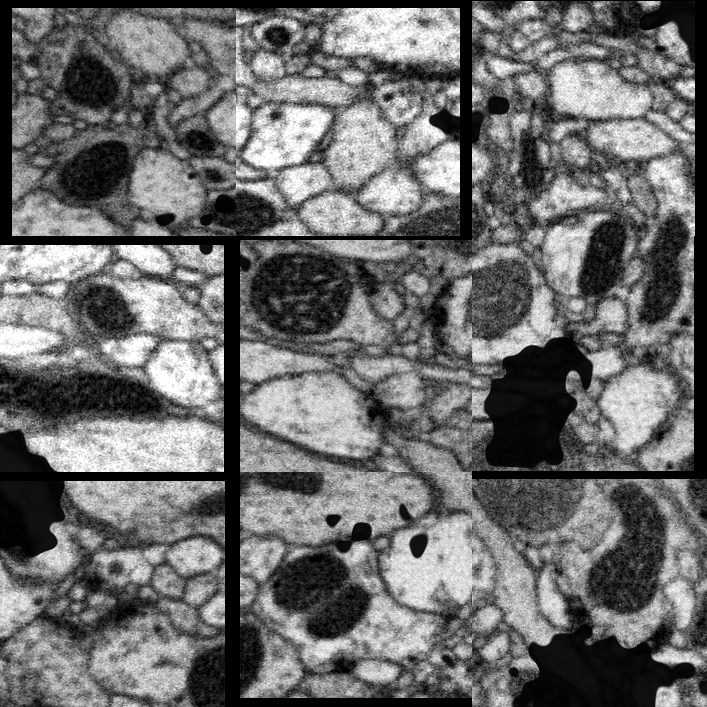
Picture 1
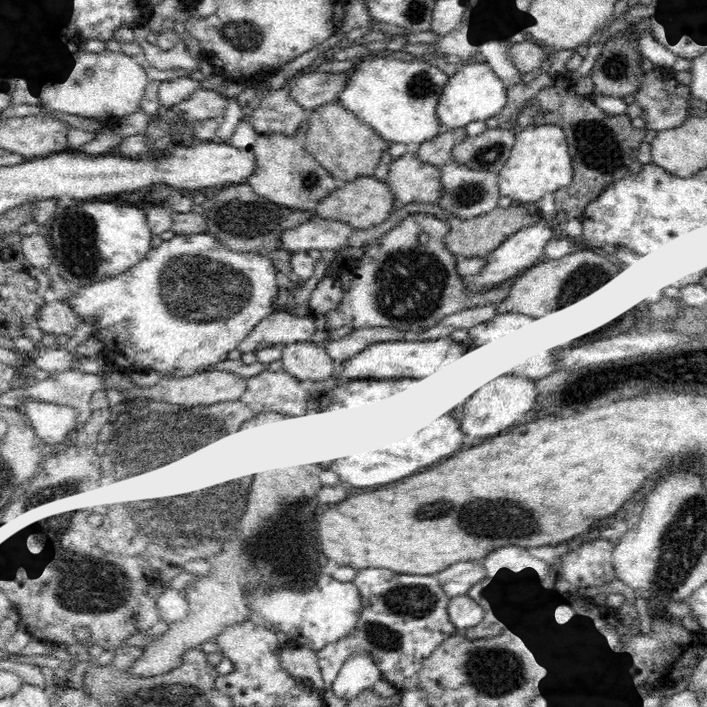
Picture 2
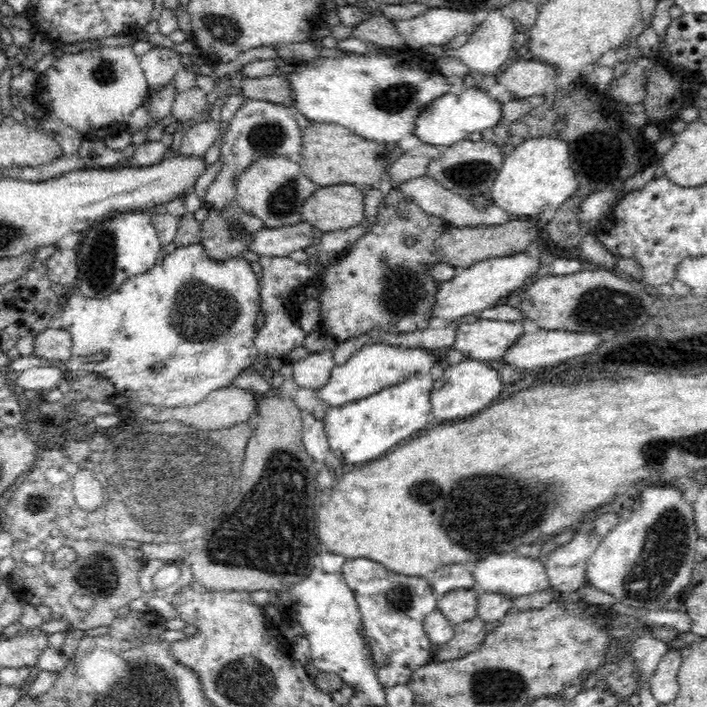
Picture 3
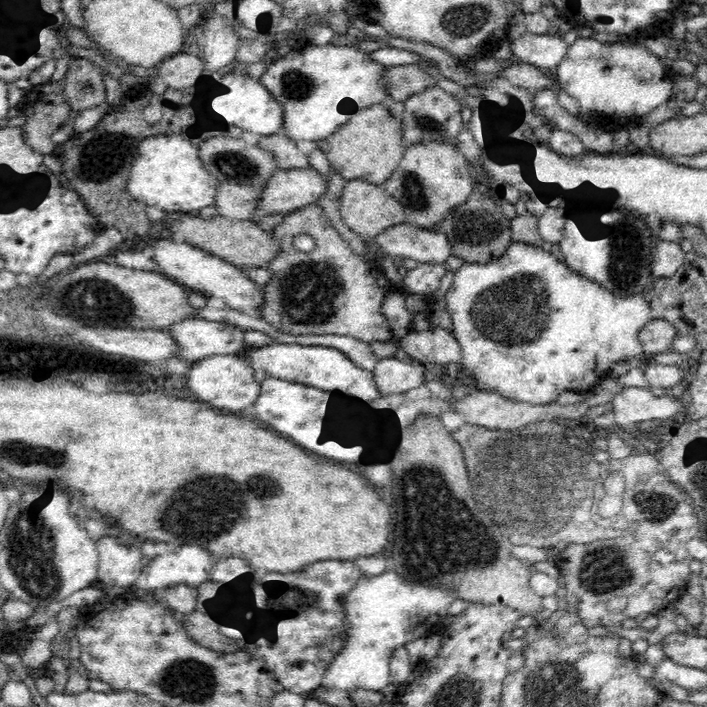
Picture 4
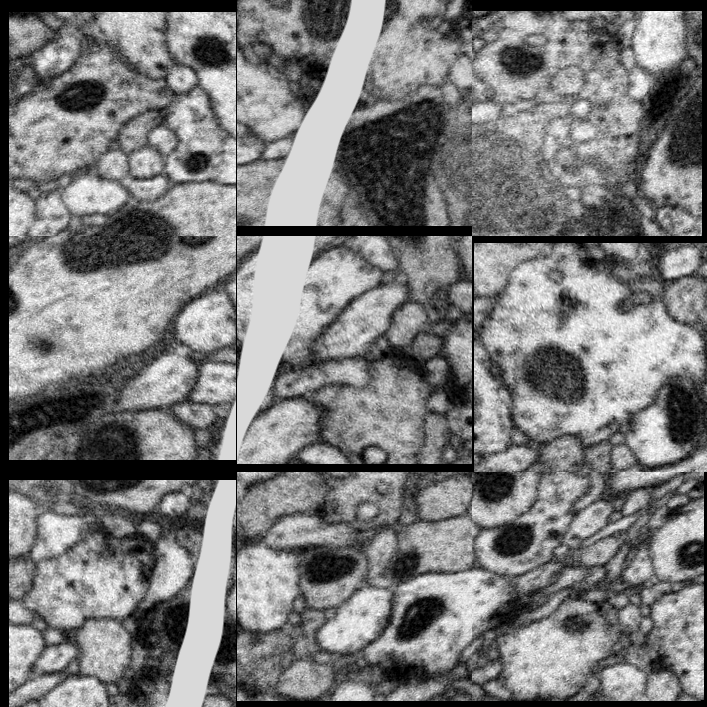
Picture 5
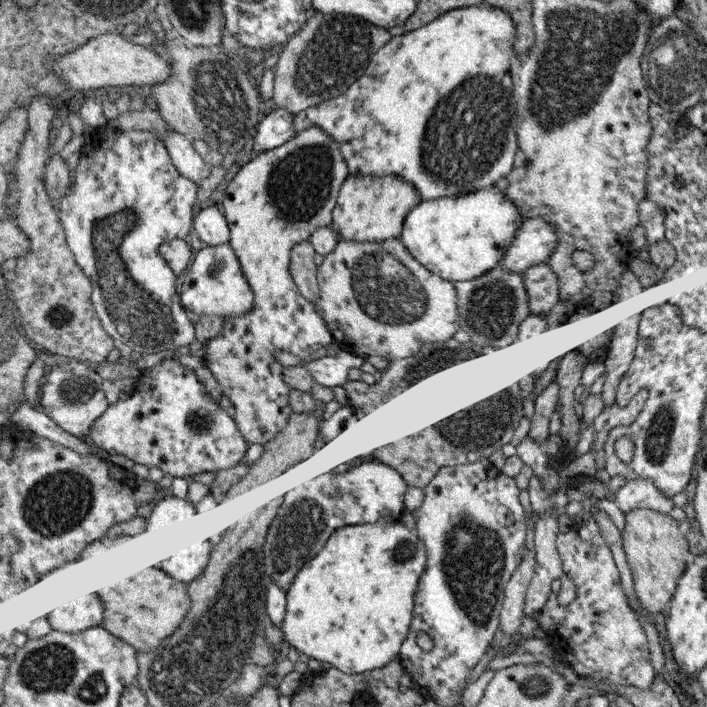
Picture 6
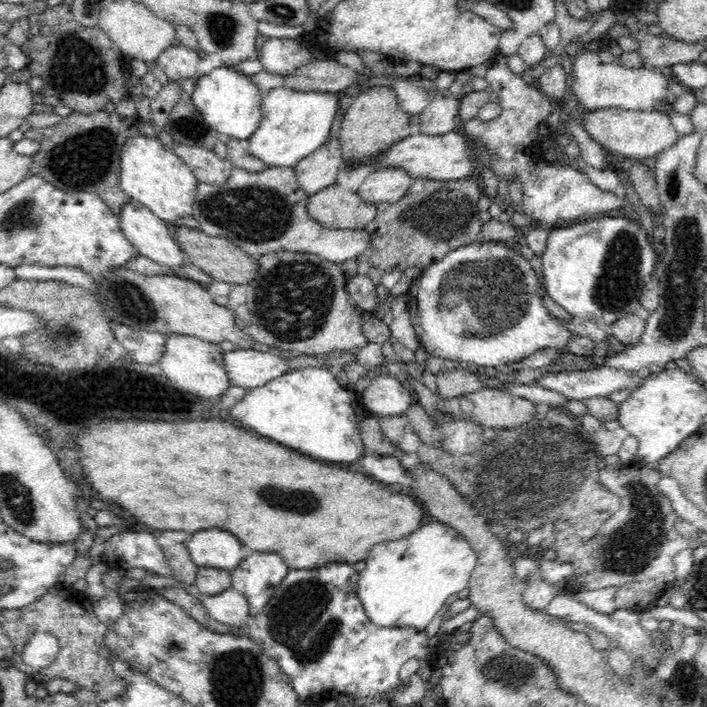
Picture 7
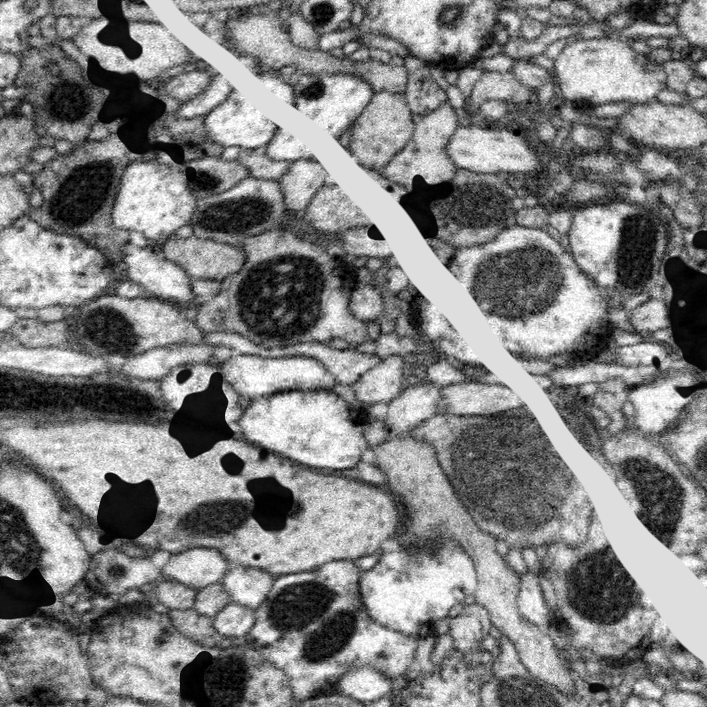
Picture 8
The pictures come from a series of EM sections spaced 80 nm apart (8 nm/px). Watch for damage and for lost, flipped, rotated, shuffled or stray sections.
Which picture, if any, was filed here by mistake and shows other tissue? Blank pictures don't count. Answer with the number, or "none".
6

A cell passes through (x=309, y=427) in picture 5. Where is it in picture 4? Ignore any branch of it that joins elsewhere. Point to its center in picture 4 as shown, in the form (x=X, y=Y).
(x=189, y=266)

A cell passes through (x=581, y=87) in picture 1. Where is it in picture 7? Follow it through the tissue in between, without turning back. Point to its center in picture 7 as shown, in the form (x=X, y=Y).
(x=596, y=77)

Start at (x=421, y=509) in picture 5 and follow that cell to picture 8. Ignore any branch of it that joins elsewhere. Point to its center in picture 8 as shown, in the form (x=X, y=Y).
(x=332, y=209)

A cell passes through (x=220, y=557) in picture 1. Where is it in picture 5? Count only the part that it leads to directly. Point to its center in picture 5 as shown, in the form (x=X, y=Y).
(x=86, y=194)

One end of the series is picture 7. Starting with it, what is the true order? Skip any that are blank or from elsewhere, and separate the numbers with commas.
7, 1, 8, 2, 4, 3, 5

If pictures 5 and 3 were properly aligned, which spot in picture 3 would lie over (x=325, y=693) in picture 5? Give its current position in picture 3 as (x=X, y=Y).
(x=507, y=62)

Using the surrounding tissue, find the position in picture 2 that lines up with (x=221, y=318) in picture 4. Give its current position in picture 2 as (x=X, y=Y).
(x=485, y=313)

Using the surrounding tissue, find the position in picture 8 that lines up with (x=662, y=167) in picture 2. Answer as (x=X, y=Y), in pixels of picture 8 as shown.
(x=20, y=216)

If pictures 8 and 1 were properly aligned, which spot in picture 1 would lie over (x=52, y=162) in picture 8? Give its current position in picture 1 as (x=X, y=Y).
(x=76, y=137)

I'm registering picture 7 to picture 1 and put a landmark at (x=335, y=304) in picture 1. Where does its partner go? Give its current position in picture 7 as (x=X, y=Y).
(x=326, y=308)

